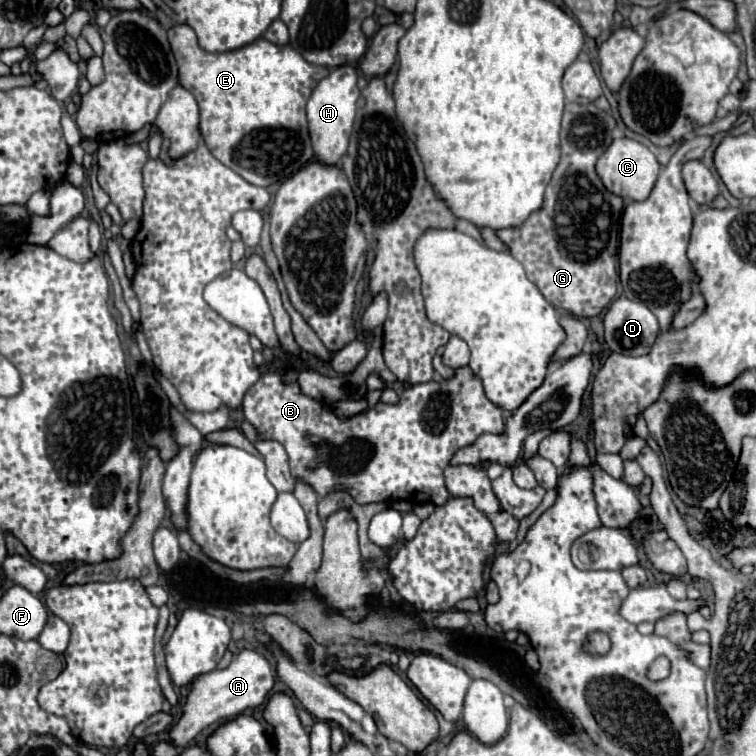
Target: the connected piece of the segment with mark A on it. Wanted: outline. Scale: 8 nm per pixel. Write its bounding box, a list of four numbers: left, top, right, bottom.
[170,649,274,747]

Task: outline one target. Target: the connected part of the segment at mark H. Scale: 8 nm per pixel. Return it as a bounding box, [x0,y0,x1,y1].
[306,65,360,165]

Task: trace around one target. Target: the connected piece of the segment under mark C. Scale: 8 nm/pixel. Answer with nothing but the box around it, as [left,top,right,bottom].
[596,139,660,201]

